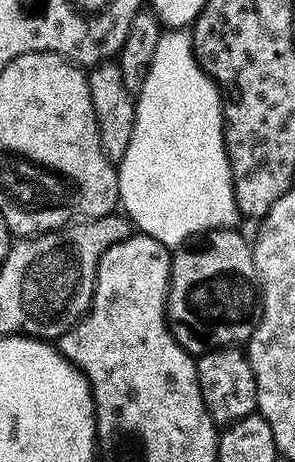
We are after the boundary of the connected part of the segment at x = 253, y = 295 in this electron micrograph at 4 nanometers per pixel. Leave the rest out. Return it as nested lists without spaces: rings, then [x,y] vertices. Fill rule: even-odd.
[[[238,229],[207,231],[173,252],[170,286],[166,288],[166,322],[186,352],[197,357],[218,347],[245,344],[258,328],[259,318],[254,249]]]

